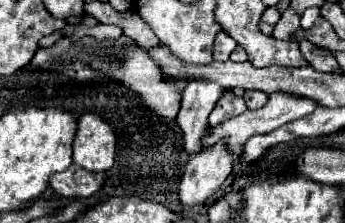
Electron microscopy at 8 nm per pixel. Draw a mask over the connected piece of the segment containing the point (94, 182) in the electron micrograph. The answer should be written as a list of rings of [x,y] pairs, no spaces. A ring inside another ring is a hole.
[[[70,166],[64,172],[58,172],[50,178],[54,192],[66,198],[86,198],[102,188],[106,172],[88,172],[80,166]]]

